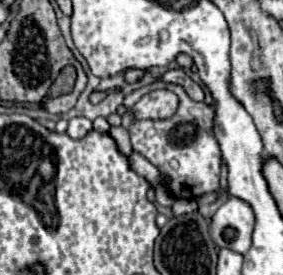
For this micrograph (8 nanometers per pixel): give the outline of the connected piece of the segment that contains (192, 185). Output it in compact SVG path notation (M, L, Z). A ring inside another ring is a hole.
M155 82L149 86L143 86L139 90L133 90L123 100L127 112L123 114L123 128L131 136L133 150L141 152L153 166L159 168L161 176L167 178L167 190L173 194L173 198L199 198L201 194L215 192L219 188L219 170L221 170L221 152L219 144L213 136L213 118L215 110L207 106L205 102L195 102L187 96L187 92L177 84L165 84ZM157 88L171 88L179 96L179 108L171 118L165 120L137 120L131 114L131 108L135 102L139 102L141 96L145 96L149 90Z

